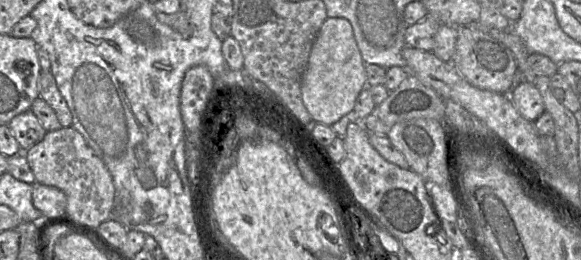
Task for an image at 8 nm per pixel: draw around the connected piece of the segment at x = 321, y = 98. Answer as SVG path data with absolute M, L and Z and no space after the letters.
M327 17L312 45L301 80L302 101L312 120L330 126L352 113L358 95L367 87L365 65L350 22Z

